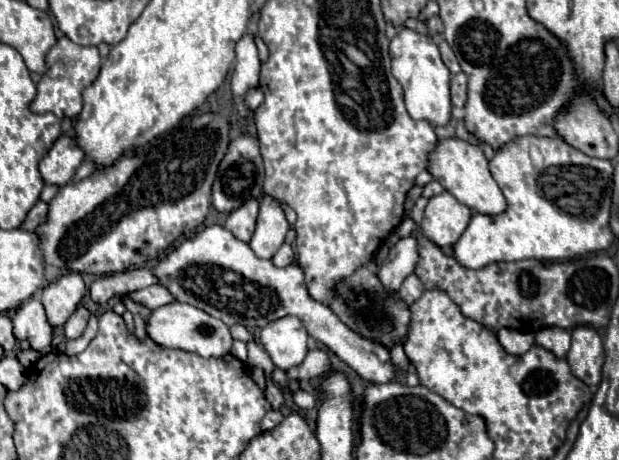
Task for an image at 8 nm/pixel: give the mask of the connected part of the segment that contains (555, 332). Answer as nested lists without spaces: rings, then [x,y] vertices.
[[[542,328],[536,332],[536,344],[564,358],[570,348],[570,332],[564,328]]]

